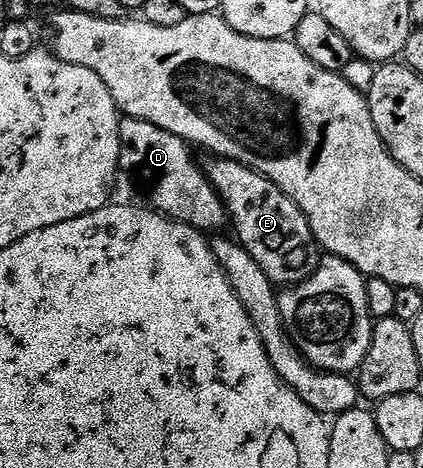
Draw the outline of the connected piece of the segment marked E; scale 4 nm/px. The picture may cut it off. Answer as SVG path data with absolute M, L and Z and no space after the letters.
M212 157L209 160L206 163L208 180L228 210L231 230L236 230L235 238L244 246L246 253L262 265L262 273L266 273L274 285L285 288L309 279L314 270L312 250L317 250L318 244L302 209L298 209L298 205L294 205L294 201L286 197L274 181L242 165L237 159Z

